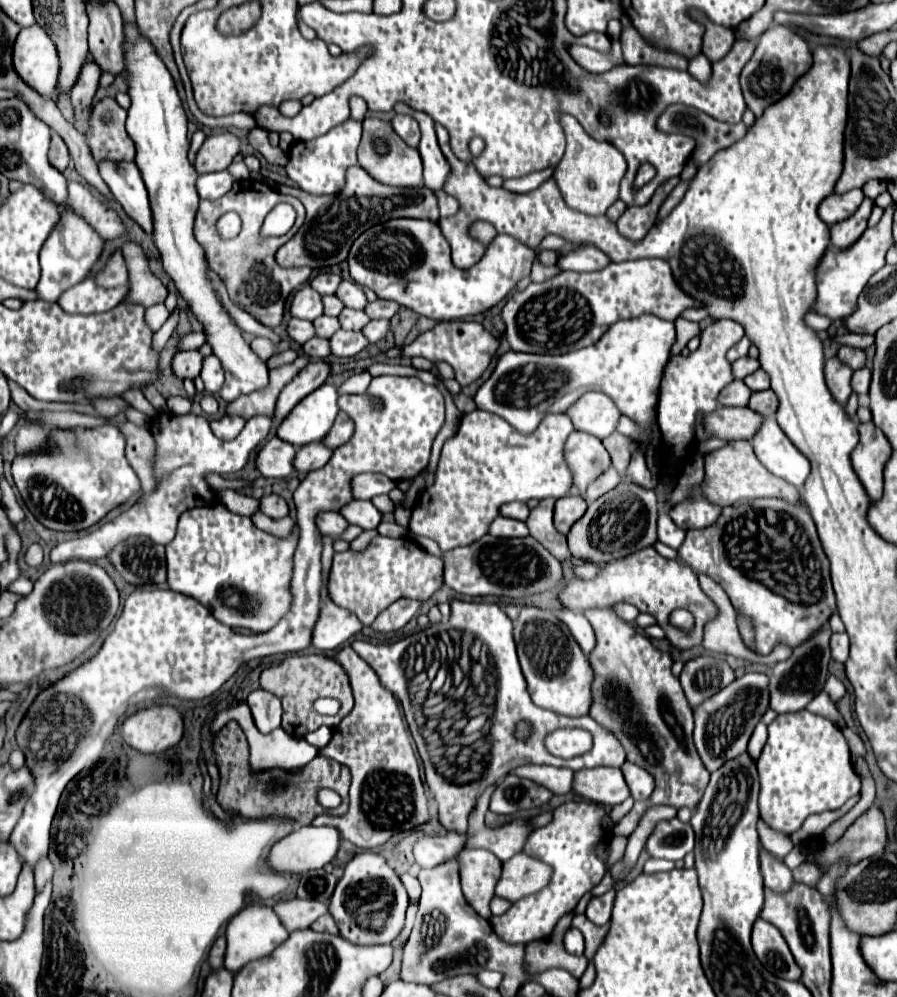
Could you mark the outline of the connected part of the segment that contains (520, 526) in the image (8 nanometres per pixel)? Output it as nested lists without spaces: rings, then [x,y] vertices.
[[[496,517],[490,525],[490,535],[494,537],[528,537],[528,527],[522,521],[508,519],[508,517]]]

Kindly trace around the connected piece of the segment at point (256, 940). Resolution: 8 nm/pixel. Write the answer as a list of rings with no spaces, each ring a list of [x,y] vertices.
[[[250,901],[238,915],[234,915],[226,927],[226,939],[228,939],[228,949],[226,949],[226,959],[224,967],[230,971],[240,971],[246,963],[262,959],[270,955],[272,949],[276,949],[280,943],[288,939],[286,927],[280,923],[280,917],[274,913],[272,907],[262,905],[258,901]]]

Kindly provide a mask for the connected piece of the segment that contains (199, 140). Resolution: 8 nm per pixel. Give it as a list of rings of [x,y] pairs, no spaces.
[[[199,129],[198,131],[196,131],[196,133],[194,133],[194,135],[192,135],[190,141],[188,158],[192,165],[194,165],[196,153],[198,153],[198,150],[202,146],[203,142],[204,142],[204,133],[202,132],[202,130]]]

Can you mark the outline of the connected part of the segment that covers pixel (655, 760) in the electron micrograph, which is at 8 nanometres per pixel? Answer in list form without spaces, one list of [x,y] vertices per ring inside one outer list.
[[[614,607],[586,609],[584,617],[596,633],[596,647],[588,655],[594,671],[592,705],[588,715],[606,731],[616,735],[626,751],[626,761],[644,767],[656,781],[650,799],[634,803],[630,813],[614,827],[616,837],[630,837],[642,815],[654,805],[694,809],[708,785],[710,773],[694,749],[694,717],[680,681],[672,673],[670,653],[656,649],[642,631],[620,619]]]

